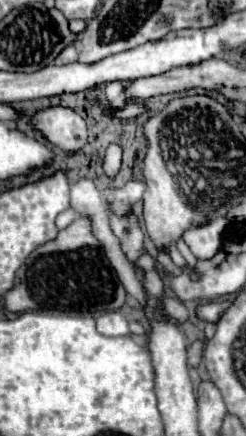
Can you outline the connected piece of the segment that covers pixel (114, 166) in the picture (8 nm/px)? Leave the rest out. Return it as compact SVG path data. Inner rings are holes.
M112 143L106 147L106 155L104 155L104 173L114 179L120 173L122 167L122 145L120 143Z

